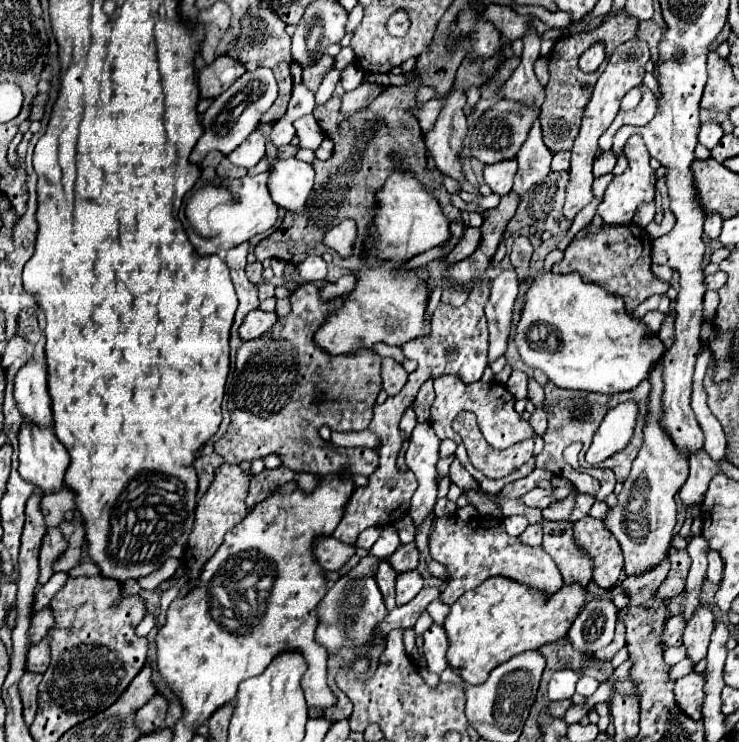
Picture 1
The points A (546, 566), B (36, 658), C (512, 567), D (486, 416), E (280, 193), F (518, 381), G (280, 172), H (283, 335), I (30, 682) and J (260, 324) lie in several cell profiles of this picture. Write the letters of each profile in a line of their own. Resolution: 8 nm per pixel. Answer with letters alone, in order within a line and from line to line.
A C
B
D
E G
F
H
I
J

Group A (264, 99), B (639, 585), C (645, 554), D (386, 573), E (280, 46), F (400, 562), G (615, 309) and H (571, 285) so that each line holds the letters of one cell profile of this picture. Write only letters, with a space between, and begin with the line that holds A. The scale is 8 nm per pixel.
A
B
C
D
E
F
G H

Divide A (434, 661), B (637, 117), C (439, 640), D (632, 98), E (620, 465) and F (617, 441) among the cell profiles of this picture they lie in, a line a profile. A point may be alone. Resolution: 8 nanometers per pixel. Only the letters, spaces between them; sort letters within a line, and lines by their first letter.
A C
B
D
E
F

